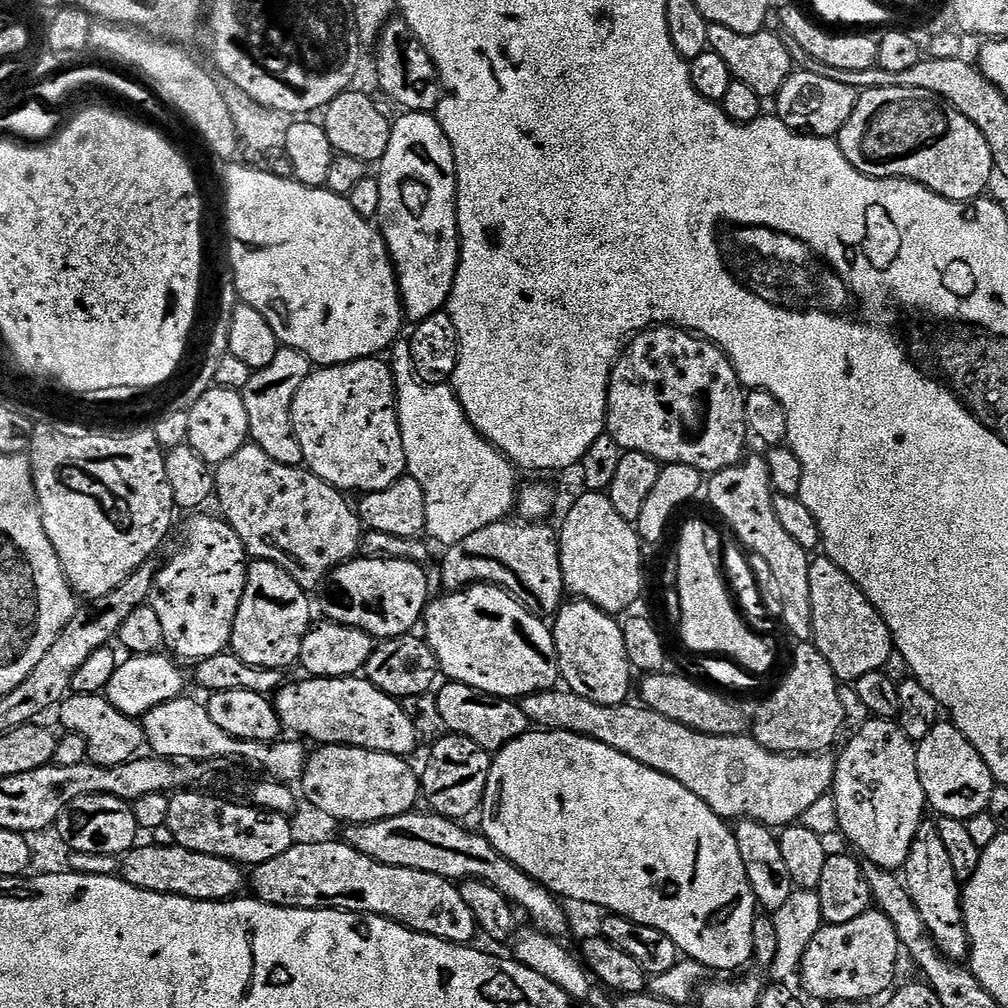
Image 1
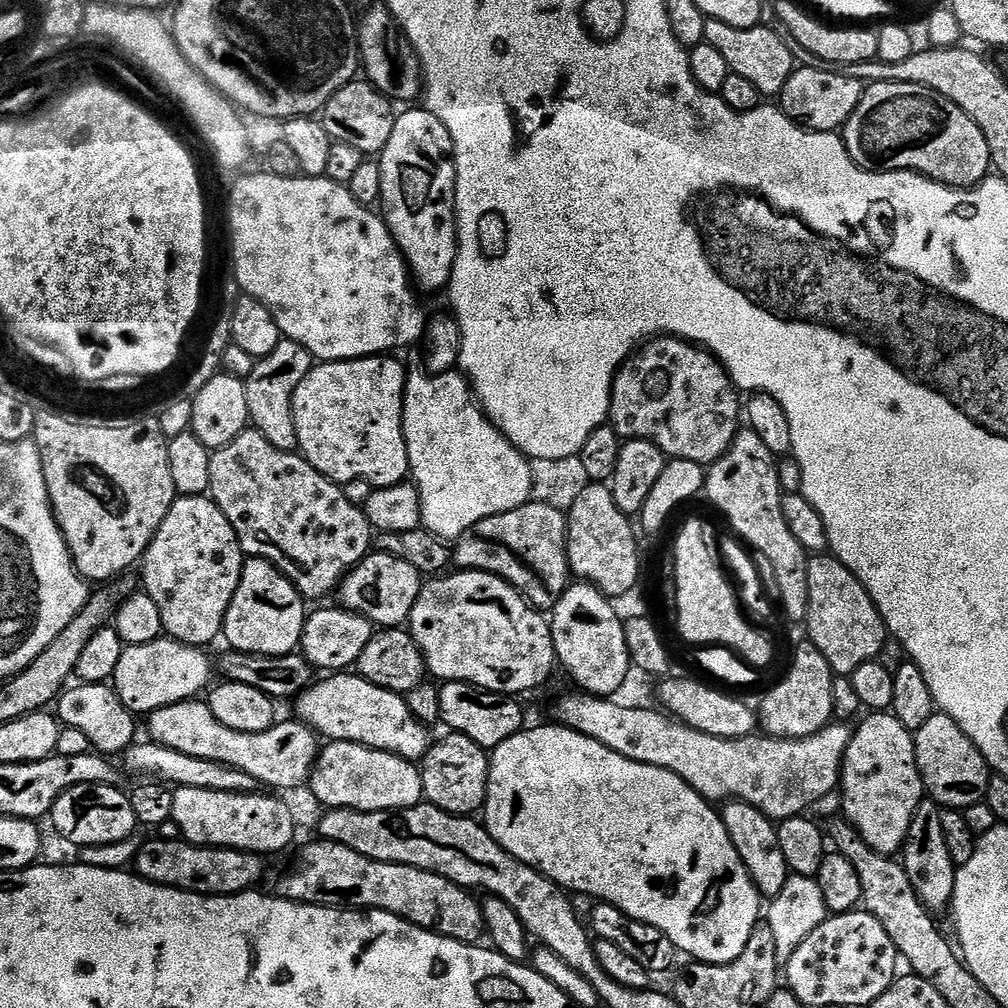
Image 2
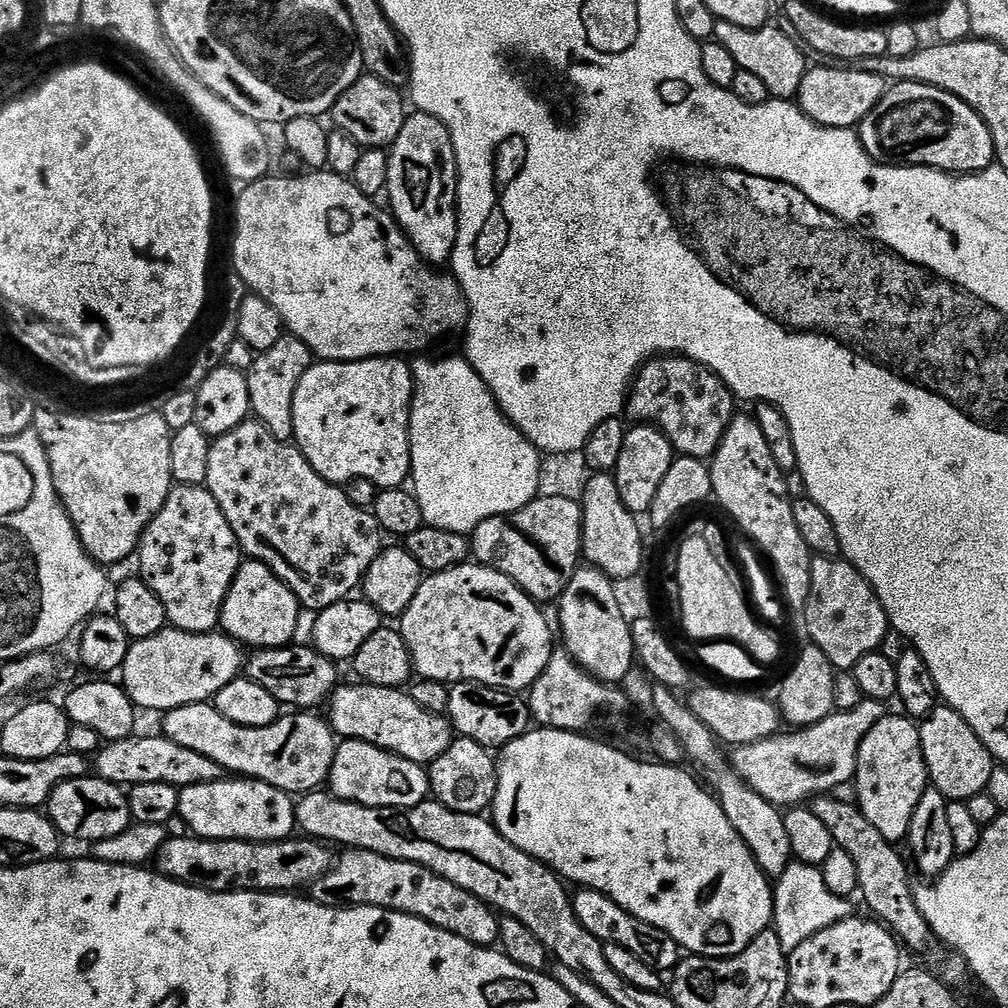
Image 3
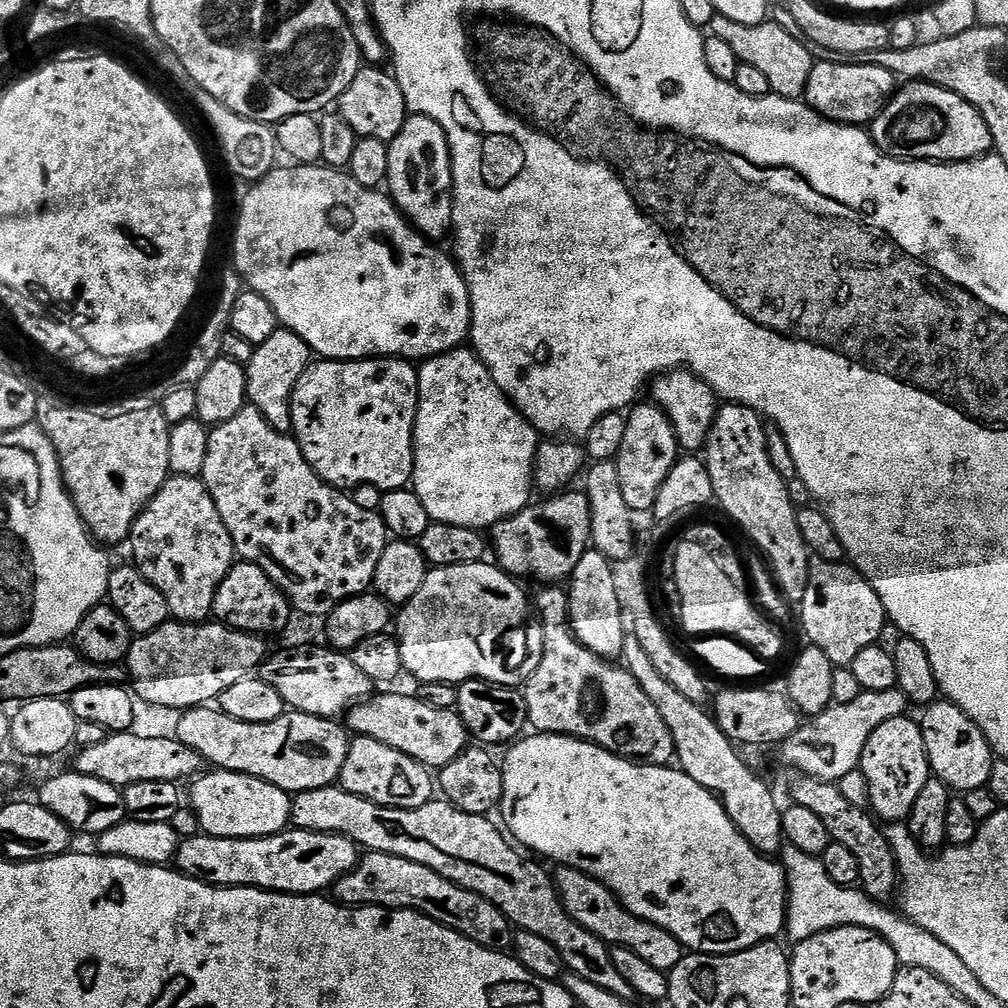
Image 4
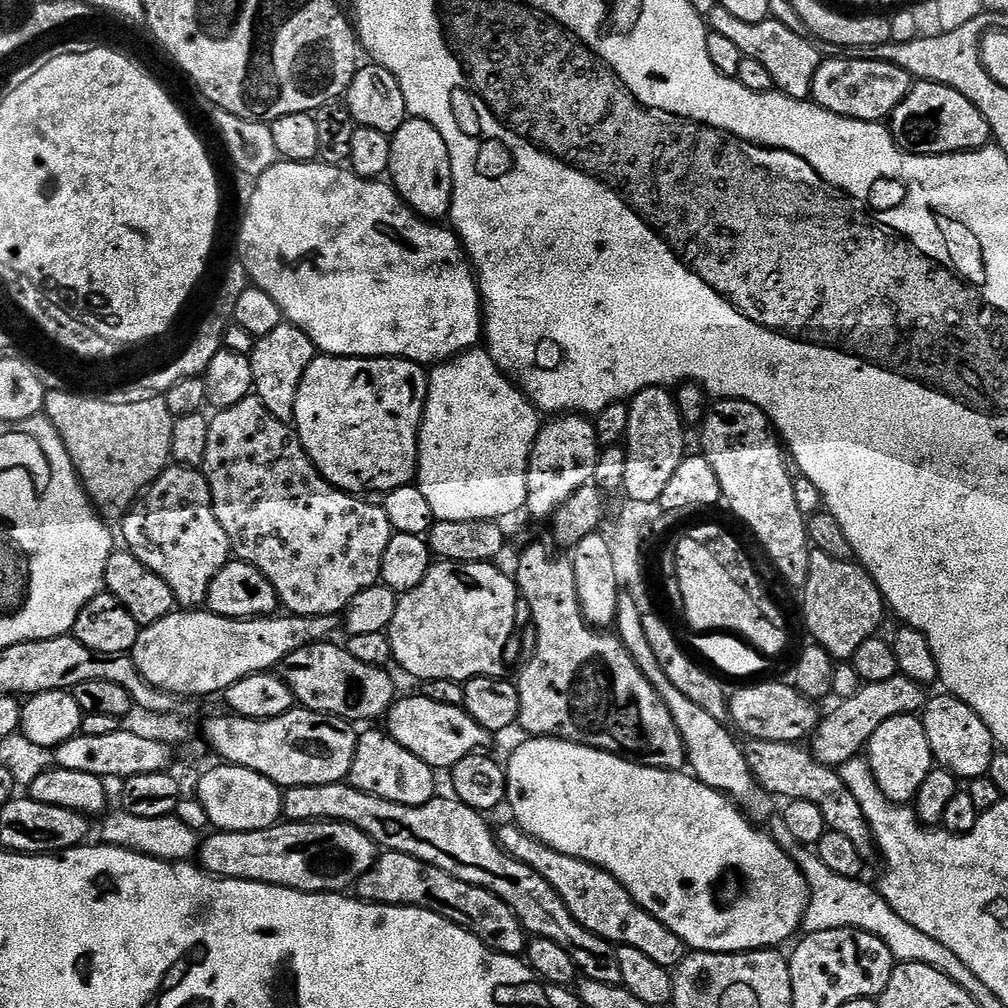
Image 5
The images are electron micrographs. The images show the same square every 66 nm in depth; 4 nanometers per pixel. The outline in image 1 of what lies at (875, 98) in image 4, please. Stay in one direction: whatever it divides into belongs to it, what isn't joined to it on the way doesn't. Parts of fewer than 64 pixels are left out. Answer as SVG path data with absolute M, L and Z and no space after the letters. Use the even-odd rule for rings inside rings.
M796 70L776 92L774 115L787 128L796 132L832 138L850 118L857 95L857 89L844 86L842 82L834 82L834 78L822 78L818 74Z

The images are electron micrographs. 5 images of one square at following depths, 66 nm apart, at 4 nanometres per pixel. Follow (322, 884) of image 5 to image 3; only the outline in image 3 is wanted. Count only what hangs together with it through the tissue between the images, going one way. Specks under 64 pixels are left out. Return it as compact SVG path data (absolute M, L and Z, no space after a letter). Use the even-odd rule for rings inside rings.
M191 834L168 838L158 850L154 868L161 876L169 876L171 880L211 892L235 890L292 894L322 879L334 864L334 852L327 843L311 838L296 839L255 844L249 840L201 840Z

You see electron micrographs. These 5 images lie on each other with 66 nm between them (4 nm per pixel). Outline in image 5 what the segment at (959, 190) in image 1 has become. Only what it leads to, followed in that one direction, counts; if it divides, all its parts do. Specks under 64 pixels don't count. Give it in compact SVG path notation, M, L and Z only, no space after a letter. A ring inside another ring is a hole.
M927 82L913 83L912 90L892 112L890 131L899 148L913 152L916 156L949 156L951 152L974 152L977 148L989 147L992 140L992 131L982 110L978 110L970 98L958 94L958 90L950 86Z

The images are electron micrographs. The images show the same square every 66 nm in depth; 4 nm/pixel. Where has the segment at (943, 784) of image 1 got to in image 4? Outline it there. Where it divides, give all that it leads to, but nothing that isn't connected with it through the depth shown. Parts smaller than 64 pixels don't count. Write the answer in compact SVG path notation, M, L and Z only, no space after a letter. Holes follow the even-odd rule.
M947 698L923 709L924 720L919 721L926 742L926 754L931 775L953 793L963 794L988 786L994 753L982 730L957 704Z

